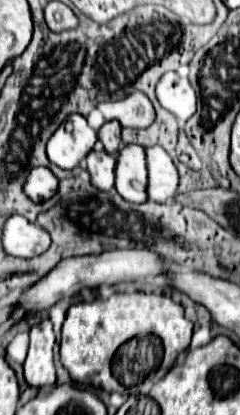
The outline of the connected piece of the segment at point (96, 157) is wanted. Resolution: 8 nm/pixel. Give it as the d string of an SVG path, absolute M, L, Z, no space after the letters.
M92 150L86 156L86 168L92 176L92 184L98 190L114 190L114 182L116 182L116 156L106 154L104 150Z

